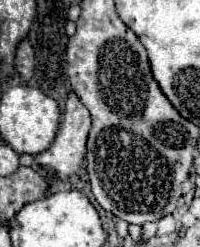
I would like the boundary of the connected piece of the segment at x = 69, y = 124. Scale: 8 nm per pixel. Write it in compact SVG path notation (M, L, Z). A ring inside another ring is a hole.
M69 94L61 128L49 150L35 156L35 162L53 172L53 184L75 176L85 158L85 142L91 128L89 110L75 94Z

